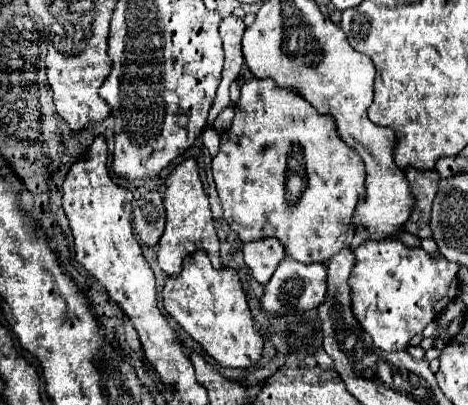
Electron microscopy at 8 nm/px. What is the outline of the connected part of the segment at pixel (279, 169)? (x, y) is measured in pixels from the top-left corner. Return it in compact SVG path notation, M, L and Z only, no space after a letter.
M251 78L241 86L233 124L221 134L221 148L213 158L213 178L223 204L223 216L245 244L261 238L277 238L287 256L311 264L329 262L355 236L351 218L359 198L365 194L365 168L361 158L335 134L335 124L327 114L319 114L295 92L279 90L271 78Z

